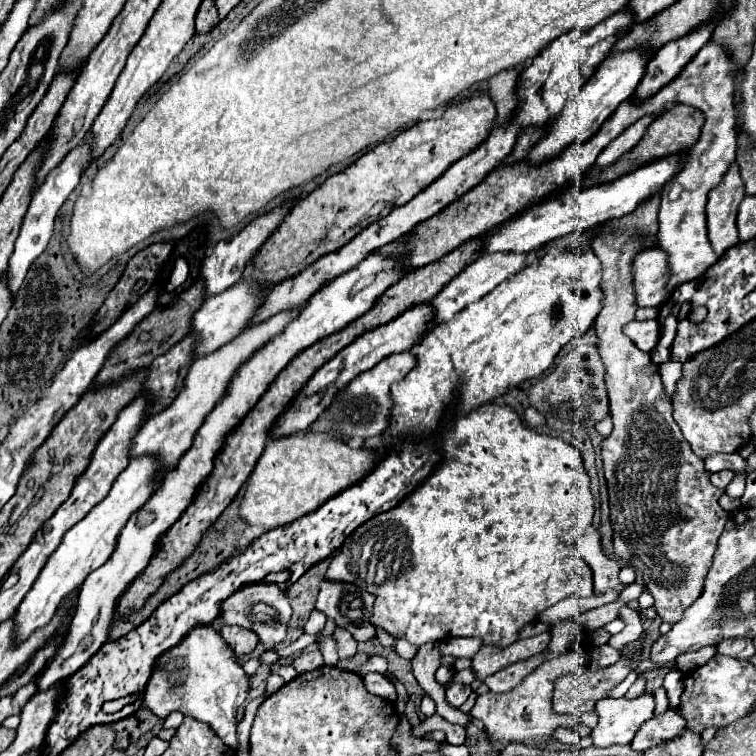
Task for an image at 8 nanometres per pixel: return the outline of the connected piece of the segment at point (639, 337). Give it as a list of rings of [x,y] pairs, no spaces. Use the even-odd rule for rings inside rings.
[[[633,320],[629,322],[623,332],[635,342],[635,346],[643,352],[651,352],[653,346],[657,346],[657,338],[661,338],[661,326],[657,320]]]

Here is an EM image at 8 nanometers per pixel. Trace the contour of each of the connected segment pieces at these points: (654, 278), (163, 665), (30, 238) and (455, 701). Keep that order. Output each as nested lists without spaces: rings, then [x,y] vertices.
[[[661,248],[643,250],[633,264],[635,294],[639,306],[659,306],[665,298],[665,284],[669,280],[667,254]]]
[[[211,626],[193,628],[185,640],[165,652],[151,674],[145,688],[143,702],[159,718],[167,718],[171,712],[181,712],[201,720],[213,728],[213,732],[233,750],[237,750],[237,708],[245,702],[251,688],[251,678],[245,674],[239,658],[227,646],[223,636]]]
[[[87,136],[77,148],[73,148],[65,160],[47,176],[47,180],[35,190],[33,198],[31,198],[31,204],[29,204],[29,210],[21,222],[21,230],[19,230],[19,236],[15,240],[15,250],[9,258],[9,268],[7,268],[7,286],[9,286],[9,294],[15,298],[19,288],[21,288],[21,282],[27,274],[27,270],[31,268],[31,264],[35,262],[37,256],[41,256],[41,252],[47,248],[49,244],[49,238],[53,234],[53,222],[55,222],[55,216],[59,212],[59,208],[63,206],[63,202],[67,200],[67,196],[73,192],[73,188],[79,184],[79,176],[81,176],[81,170],[85,168],[85,164],[89,162],[89,150],[91,150],[91,138]]]
[[[451,684],[447,686],[447,692],[445,692],[445,700],[449,706],[453,708],[459,708],[471,694],[471,686],[459,686],[459,684]]]

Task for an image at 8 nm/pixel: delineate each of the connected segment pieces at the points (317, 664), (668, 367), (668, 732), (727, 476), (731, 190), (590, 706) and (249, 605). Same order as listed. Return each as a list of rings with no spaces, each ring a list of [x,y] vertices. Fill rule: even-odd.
[[[305,652],[305,654],[301,654],[295,662],[293,662],[293,666],[295,666],[295,670],[299,670],[299,672],[309,672],[309,670],[315,670],[315,668],[321,668],[323,666],[323,656],[321,656],[321,652]]]
[[[665,362],[665,366],[661,366],[659,372],[661,372],[661,378],[663,378],[665,390],[669,392],[669,396],[673,396],[675,382],[677,382],[677,378],[681,378],[681,364],[679,362],[669,362],[669,364]]]
[[[667,710],[663,716],[653,716],[649,722],[641,726],[631,746],[635,750],[649,750],[649,746],[657,746],[661,742],[677,738],[681,730],[685,730],[687,722],[675,710]]]
[[[721,470],[721,472],[711,474],[711,482],[713,482],[717,488],[725,488],[725,486],[733,480],[733,476],[735,476],[733,470]]]
[[[737,162],[729,164],[729,170],[721,178],[721,182],[709,192],[707,202],[707,228],[709,240],[719,256],[731,246],[739,244],[737,238],[737,208],[745,198],[745,184],[737,170]]]
[[[623,656],[617,664],[605,670],[589,670],[587,674],[569,674],[561,676],[555,682],[553,710],[559,714],[587,714],[595,712],[595,704],[601,698],[607,698],[609,692],[625,680],[629,674],[627,658]]]
[[[251,584],[223,602],[223,614],[219,616],[219,622],[237,624],[253,630],[259,636],[259,640],[265,644],[265,648],[271,650],[285,640],[289,618],[291,618],[291,604],[285,592],[277,584]]]

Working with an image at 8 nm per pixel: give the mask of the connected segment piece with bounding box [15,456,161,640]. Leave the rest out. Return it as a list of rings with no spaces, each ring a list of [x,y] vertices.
[[[141,456],[141,458],[135,458],[133,462],[129,462],[129,466],[113,482],[107,498],[101,500],[97,506],[93,506],[93,510],[89,510],[89,514],[83,520],[79,520],[63,536],[61,546],[51,554],[51,558],[47,560],[39,578],[35,580],[33,588],[27,592],[21,606],[17,608],[17,626],[15,626],[17,640],[25,640],[33,630],[45,626],[57,612],[57,606],[63,600],[63,596],[69,594],[75,586],[81,586],[81,582],[93,570],[97,570],[99,566],[103,566],[103,562],[107,562],[107,558],[115,550],[117,536],[123,530],[123,526],[127,524],[129,516],[135,510],[139,510],[149,500],[149,496],[155,492],[153,484],[155,484],[159,470],[161,470],[161,462],[157,464],[157,458],[153,458],[153,456]]]

